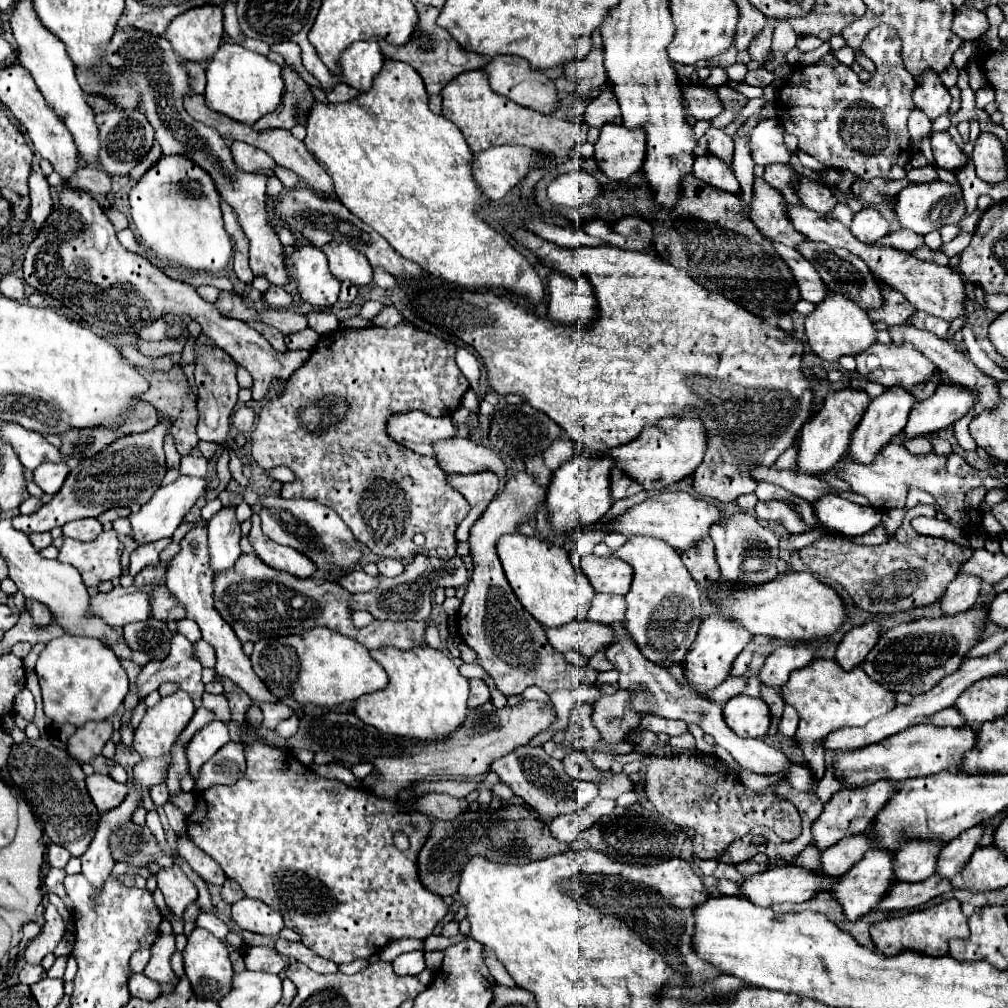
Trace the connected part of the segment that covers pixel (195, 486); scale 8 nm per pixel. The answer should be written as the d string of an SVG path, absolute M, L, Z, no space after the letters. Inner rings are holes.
M181 476L179 480L175 480L173 484L165 486L165 488L159 488L153 498L141 506L139 512L133 512L129 516L131 520L131 540L139 546L139 544L149 544L149 542L155 542L155 540L161 540L161 538L167 538L175 532L175 528L181 524L183 516L191 510L191 506L195 504L195 500L207 490L207 480L199 480L199 478L193 478L193 476Z

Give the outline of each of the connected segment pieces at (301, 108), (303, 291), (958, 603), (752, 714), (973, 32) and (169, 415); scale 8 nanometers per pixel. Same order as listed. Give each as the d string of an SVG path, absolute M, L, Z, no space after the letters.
M289 66L283 68L283 80L285 80L285 92L279 108L267 114L263 120L259 120L255 126L261 126L263 130L273 128L291 130L295 124L307 122L311 104L315 102L309 86Z
M301 244L295 248L291 262L295 262L295 278L299 282L301 300L321 308L333 306L337 302L341 282L331 274L323 250Z
M955 576L955 580L947 586L947 592L941 598L943 614L959 614L969 610L979 598L981 580L975 576Z
M745 694L733 696L731 700L725 702L723 718L727 726L737 736L743 736L743 738L765 736L769 730L769 722L771 722L767 704L761 698L753 698Z
M959 6L955 8L955 22L951 24L951 30L955 30L955 34L961 40L975 40L981 38L987 32L989 24L987 24L987 16L975 8L969 6Z
M135 366L147 380L149 380L149 390L145 394L139 396L139 400L149 402L151 406L155 406L155 410L159 410L159 420L169 420L171 428L169 434L175 440L175 446L179 450L179 454L187 456L191 454L191 450L197 448L199 438L195 434L195 426L197 426L197 395L193 392L191 384L187 382L181 366L173 366L169 372L159 372L159 370L147 370L141 366Z

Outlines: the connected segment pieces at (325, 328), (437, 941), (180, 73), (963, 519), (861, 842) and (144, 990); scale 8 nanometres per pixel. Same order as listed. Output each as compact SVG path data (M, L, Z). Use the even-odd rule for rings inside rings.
M307 312L308 326L316 331L320 336L335 332L339 328L339 320L335 314L329 312Z
M431 934L431 936L425 938L425 952L427 952L427 950L445 950L447 946L451 946L451 944L455 944L455 942L461 942L463 938L467 938L467 936L465 936L465 934L459 934L457 938L445 938L445 936L435 936L435 934Z
M127 28L119 30L111 38L111 42L103 46L103 56L107 62L111 62L111 66L121 70L141 92L141 108L145 110L147 120L155 128L155 140L163 148L163 154L187 154L195 164L199 164L203 170L211 174L223 200L231 204L233 210L237 212L239 224L251 242L249 264L253 274L265 276L275 286L289 284L283 246L275 236L273 228L267 224L267 212L265 212L267 176L237 170L231 150L217 134L217 130L211 130L205 124L189 118L189 114L183 108L183 96L185 92L189 92L189 78L177 54L173 52L171 44L165 38L151 36L135 28Z
M893 442L883 446L883 450L879 450L879 454L875 456L875 462L871 462L871 466L863 466L861 462L855 462L855 458L845 454L837 464L837 476L843 478L845 482L849 482L851 490L855 494L865 496L871 502L871 506L877 508L879 512L905 508L907 492L911 488L925 490L935 498L937 506L943 512L947 512L947 516L951 518L951 524L961 530L965 530L965 528L973 530L973 528L981 526L981 514L979 514L979 510L971 510L965 506L965 502L963 502L965 494L971 488L981 486L981 484L985 484L989 490L1003 486L1003 482L997 476L993 476L987 470L975 470L957 454L937 456L935 452L929 452L923 456L913 456L901 444L893 444Z
M867 830L863 834L855 834L855 838L843 838L835 846L829 846L821 856L821 870L825 874L845 876L855 862L863 858L863 854L871 848L871 838L867 838Z
M133 974L129 978L129 990L131 990L133 998L141 998L141 1000L147 1000L147 1002L153 1002L155 998L161 996L159 982L147 978L145 974Z

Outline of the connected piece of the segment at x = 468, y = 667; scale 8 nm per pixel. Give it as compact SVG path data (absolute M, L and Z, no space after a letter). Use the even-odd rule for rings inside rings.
M471 662L471 664L461 664L461 666L459 666L459 672L461 672L465 678L469 678L469 680L475 678L475 676L477 676L477 678L483 678L483 676L487 674L487 672L485 672L479 664L475 664L475 662Z

